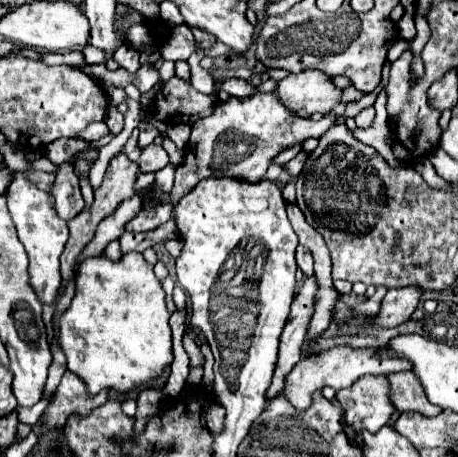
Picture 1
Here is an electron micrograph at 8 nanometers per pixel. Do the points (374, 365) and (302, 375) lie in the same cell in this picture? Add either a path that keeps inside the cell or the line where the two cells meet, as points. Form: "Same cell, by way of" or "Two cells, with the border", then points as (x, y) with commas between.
Same cell, by way of (338, 373)

